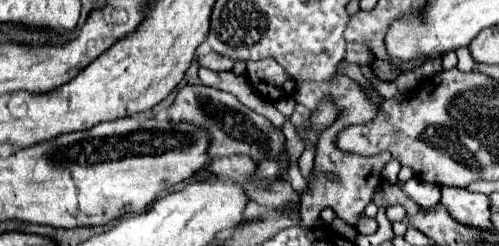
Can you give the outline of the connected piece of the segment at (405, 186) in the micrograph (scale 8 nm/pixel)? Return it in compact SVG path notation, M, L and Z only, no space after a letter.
M417 177L409 179L407 183L399 181L399 187L403 193L407 193L409 199L413 199L421 207L431 207L433 203L439 203L439 199L441 199L439 187L435 183L425 183Z

